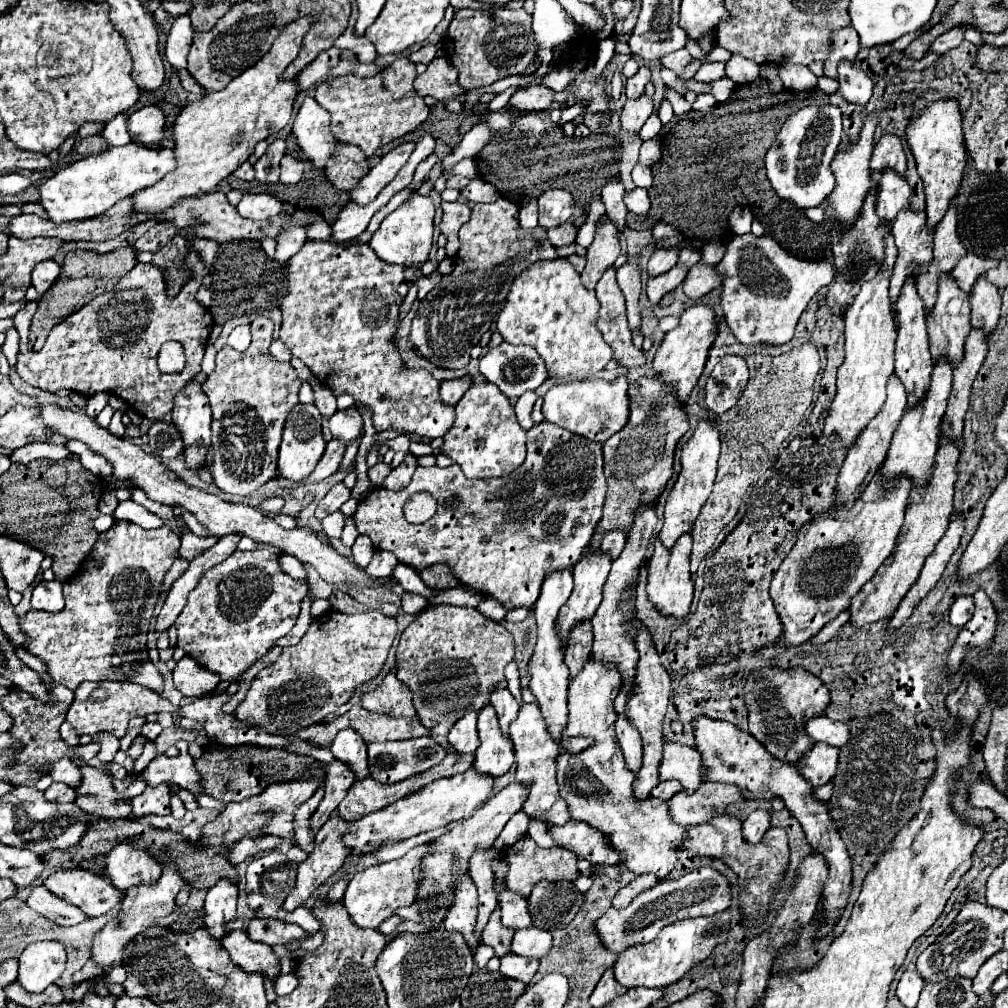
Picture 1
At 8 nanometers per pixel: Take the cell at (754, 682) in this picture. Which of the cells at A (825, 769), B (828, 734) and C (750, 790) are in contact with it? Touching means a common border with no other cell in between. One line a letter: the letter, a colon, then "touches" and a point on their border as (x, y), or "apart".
A: touches (804, 752)
B: touches (805, 724)
C: touches (767, 750)

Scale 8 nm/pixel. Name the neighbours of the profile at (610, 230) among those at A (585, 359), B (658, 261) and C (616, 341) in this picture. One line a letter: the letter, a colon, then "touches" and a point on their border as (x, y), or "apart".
A: touches (584, 285)
B: apart
C: touches (601, 275)

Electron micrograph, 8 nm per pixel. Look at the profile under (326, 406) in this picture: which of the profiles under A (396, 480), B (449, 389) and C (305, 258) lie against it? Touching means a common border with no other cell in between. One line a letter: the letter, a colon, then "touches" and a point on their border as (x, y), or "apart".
A: apart
B: apart
C: touches (328, 388)

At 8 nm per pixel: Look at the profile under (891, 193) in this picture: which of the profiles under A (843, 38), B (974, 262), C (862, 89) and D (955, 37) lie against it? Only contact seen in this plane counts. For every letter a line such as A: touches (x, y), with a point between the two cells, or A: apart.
A: apart
B: apart
C: apart
D: apart

